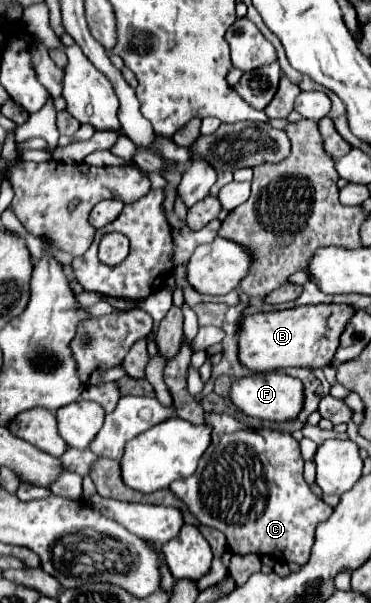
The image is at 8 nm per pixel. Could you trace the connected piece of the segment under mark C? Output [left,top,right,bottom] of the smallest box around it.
[172,413,332,565]

